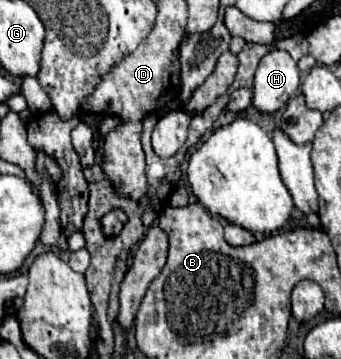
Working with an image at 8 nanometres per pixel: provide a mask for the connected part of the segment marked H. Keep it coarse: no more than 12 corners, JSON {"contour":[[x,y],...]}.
{"contour":[[272,50],[258,68],[252,106],[274,114],[300,86],[286,50]]}

